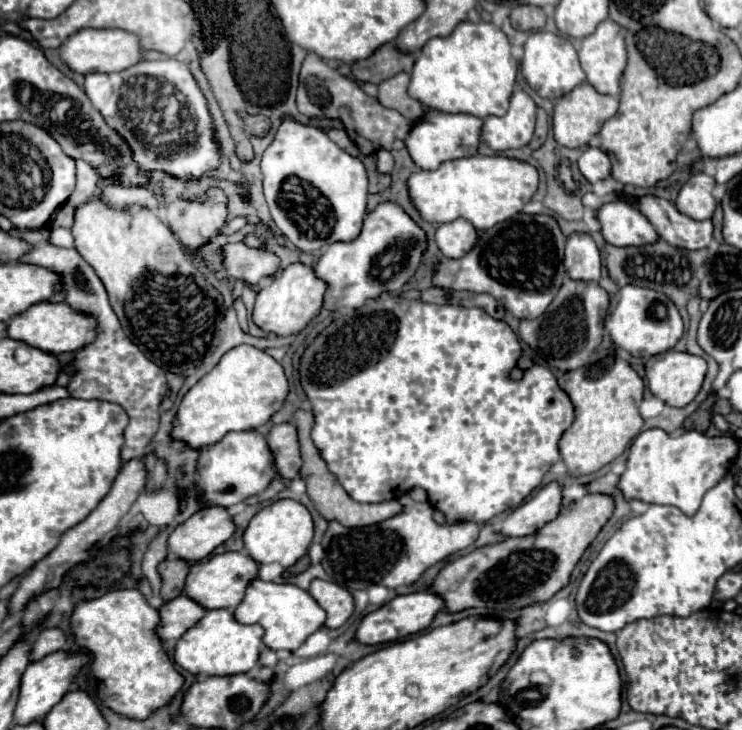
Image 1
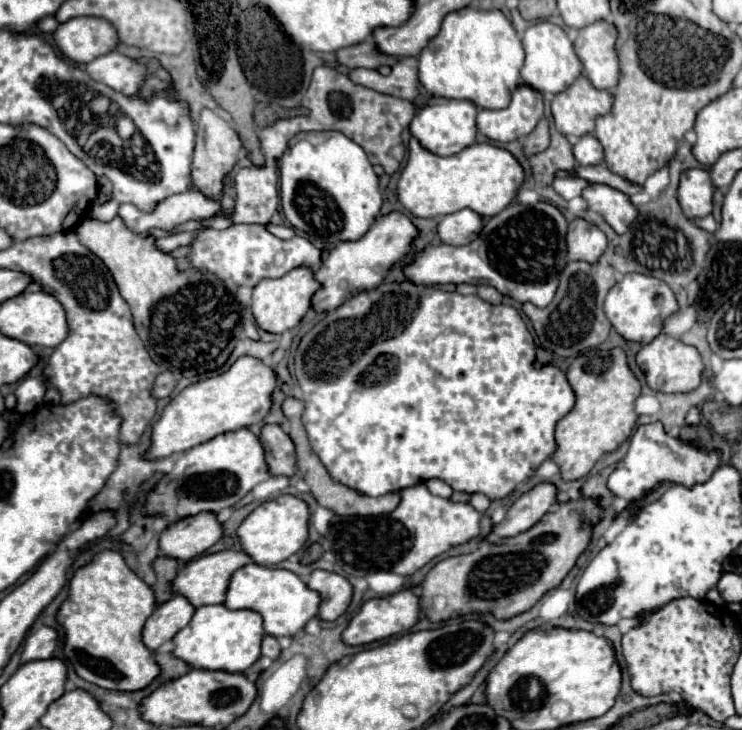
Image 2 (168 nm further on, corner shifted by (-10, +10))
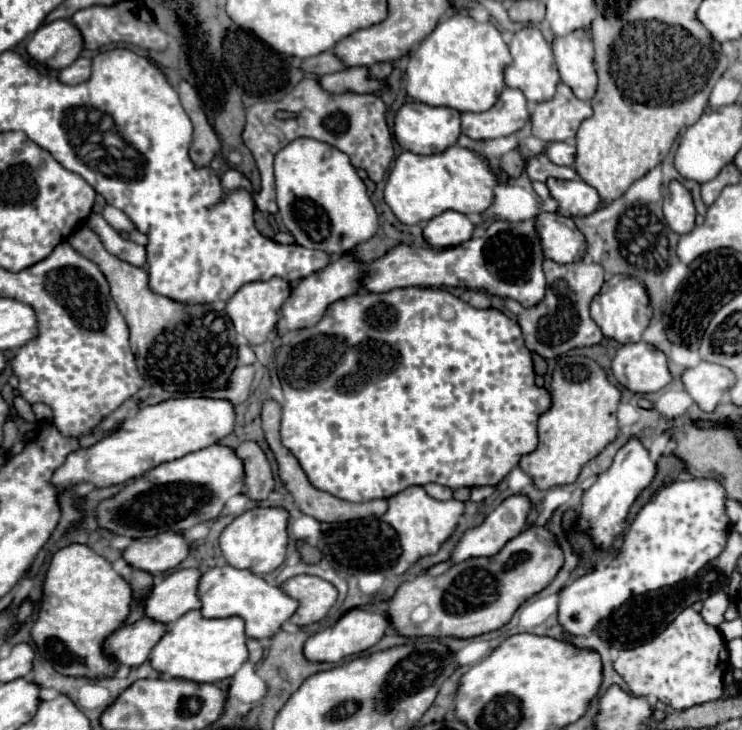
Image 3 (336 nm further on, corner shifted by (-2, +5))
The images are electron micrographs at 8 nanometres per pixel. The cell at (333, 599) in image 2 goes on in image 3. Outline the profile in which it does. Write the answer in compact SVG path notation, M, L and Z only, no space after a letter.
M295 575L287 579L281 589L299 603L297 611L289 619L289 623L299 627L323 619L337 599L337 589L329 581L313 575Z

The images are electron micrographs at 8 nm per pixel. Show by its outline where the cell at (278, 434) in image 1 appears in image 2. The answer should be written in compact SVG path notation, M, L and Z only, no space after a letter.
M265 424L259 438L267 452L269 472L275 476L293 476L297 468L297 456L289 434L279 424Z

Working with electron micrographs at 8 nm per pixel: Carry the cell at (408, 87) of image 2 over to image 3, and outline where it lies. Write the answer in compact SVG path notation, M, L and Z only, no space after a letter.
M351 67L343 71L335 71L329 75L319 77L319 83L329 93L375 93L381 85L375 85L375 81L367 81L367 69L365 67Z

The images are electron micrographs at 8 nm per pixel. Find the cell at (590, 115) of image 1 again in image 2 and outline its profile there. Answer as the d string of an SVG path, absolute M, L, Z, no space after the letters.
M579 76L575 84L559 92L553 100L555 128L565 136L585 136L595 130L595 120L613 108L613 94L595 88L589 78Z

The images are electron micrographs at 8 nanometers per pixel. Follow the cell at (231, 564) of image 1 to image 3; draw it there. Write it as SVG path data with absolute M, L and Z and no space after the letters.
M181 569L155 581L145 601L145 617L169 625L183 613L199 609L199 599L195 593L199 573L199 569Z

